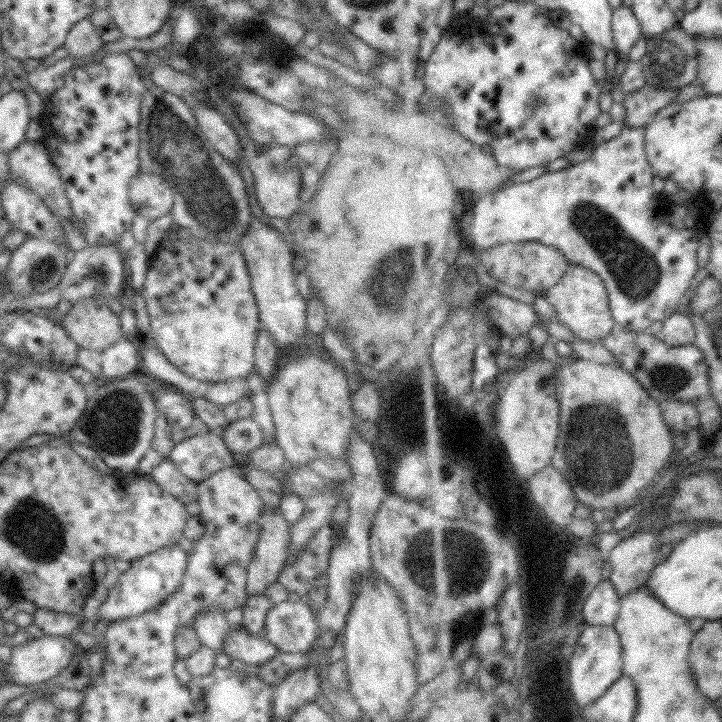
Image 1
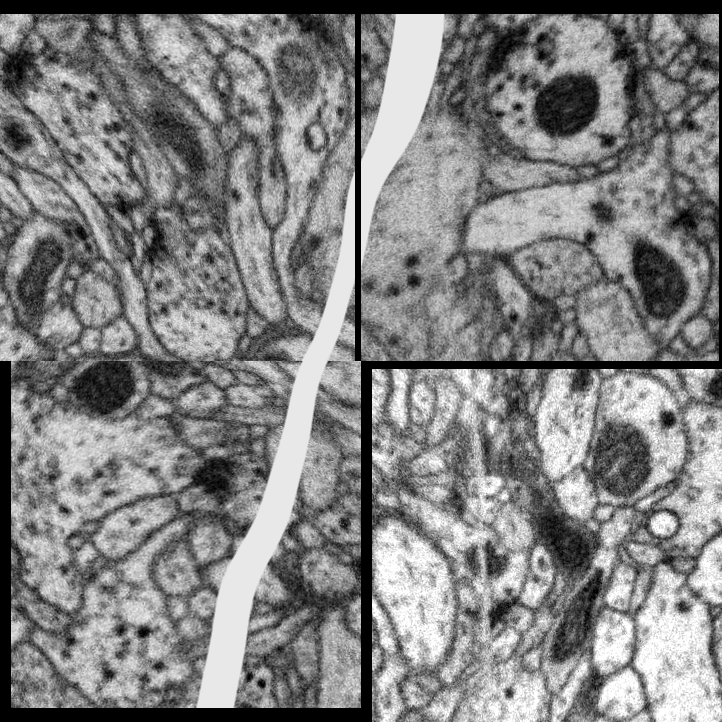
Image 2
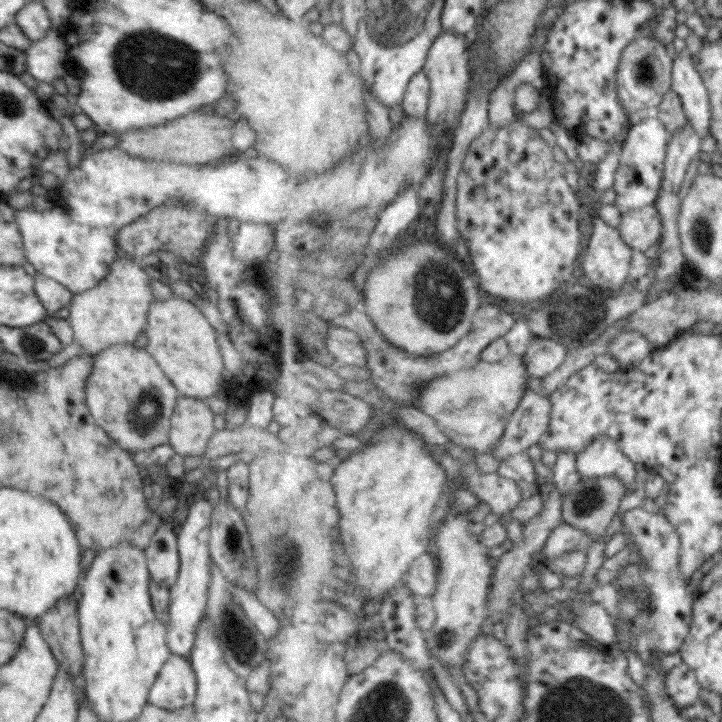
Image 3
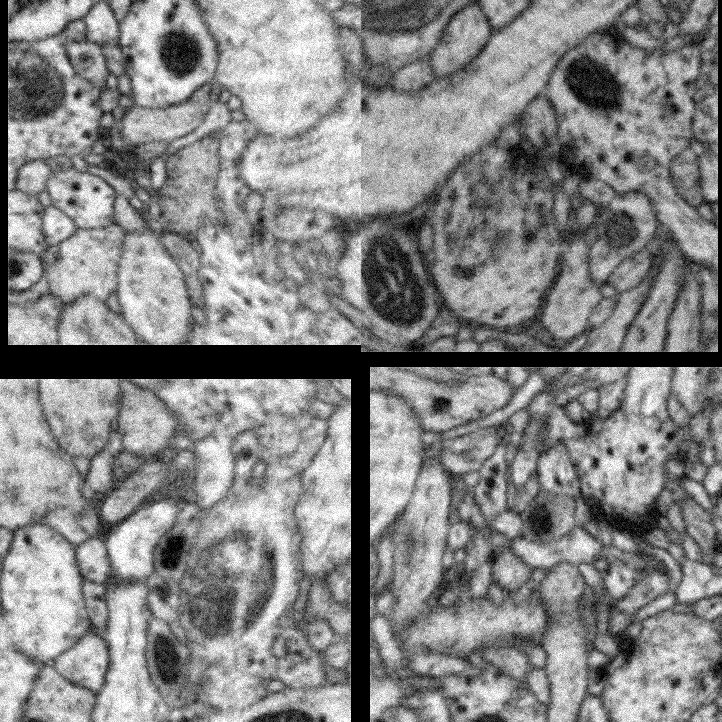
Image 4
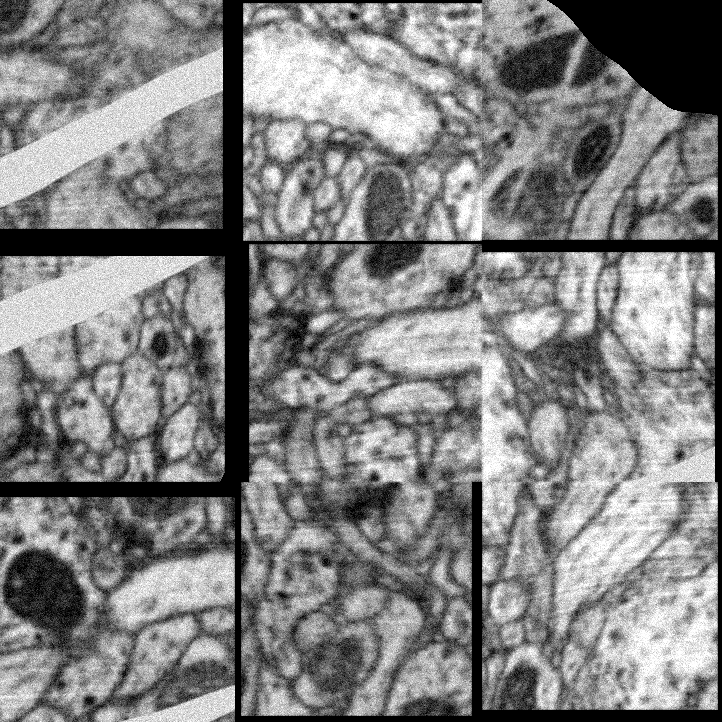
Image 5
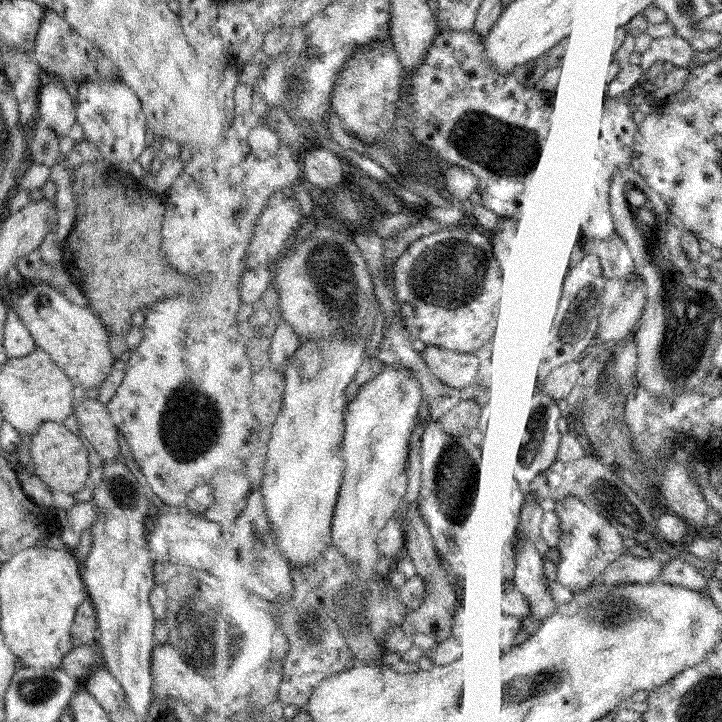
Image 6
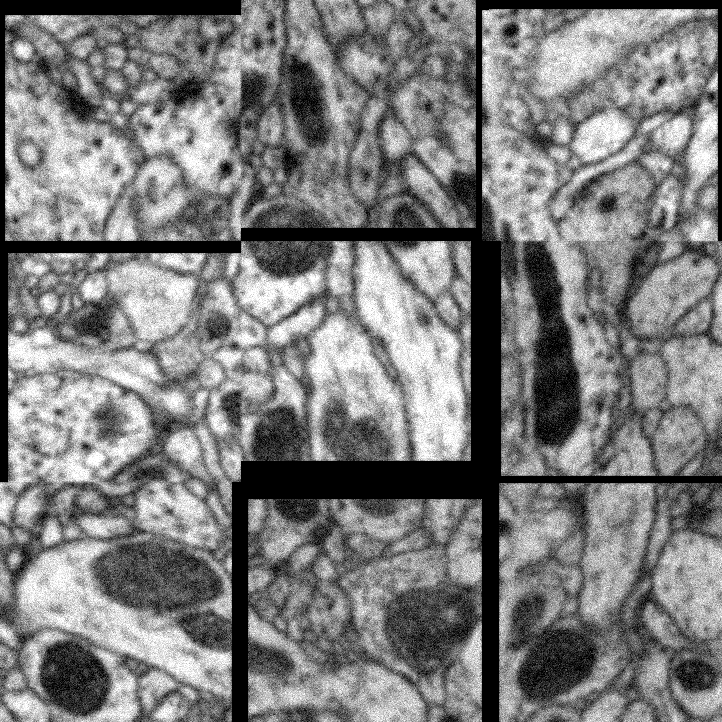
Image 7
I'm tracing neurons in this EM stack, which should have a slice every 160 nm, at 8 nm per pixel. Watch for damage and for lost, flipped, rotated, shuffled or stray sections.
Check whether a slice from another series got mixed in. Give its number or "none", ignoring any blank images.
none

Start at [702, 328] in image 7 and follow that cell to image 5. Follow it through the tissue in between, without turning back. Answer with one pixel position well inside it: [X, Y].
[109, 380]

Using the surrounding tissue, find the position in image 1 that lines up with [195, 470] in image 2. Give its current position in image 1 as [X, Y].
[195, 527]

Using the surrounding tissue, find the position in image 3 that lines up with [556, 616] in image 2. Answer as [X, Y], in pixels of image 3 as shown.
[232, 584]

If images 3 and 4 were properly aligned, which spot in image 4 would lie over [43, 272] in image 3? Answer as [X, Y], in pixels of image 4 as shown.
[46, 212]

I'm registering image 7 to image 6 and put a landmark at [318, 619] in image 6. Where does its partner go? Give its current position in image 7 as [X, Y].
[404, 622]

